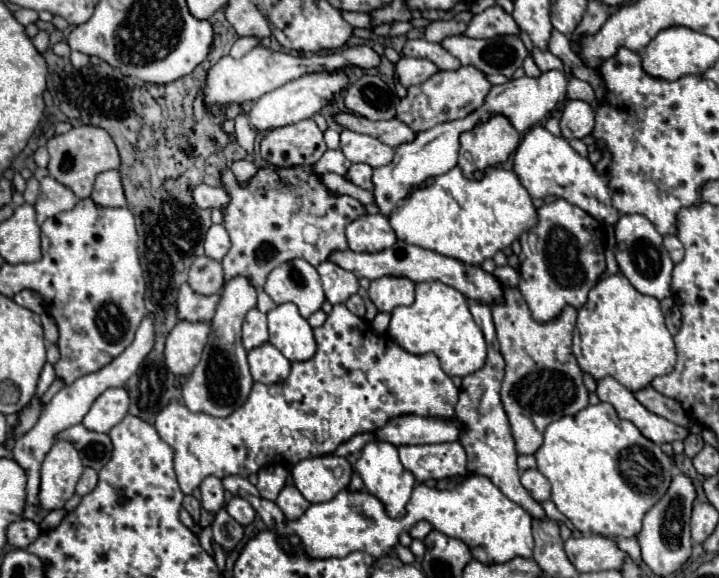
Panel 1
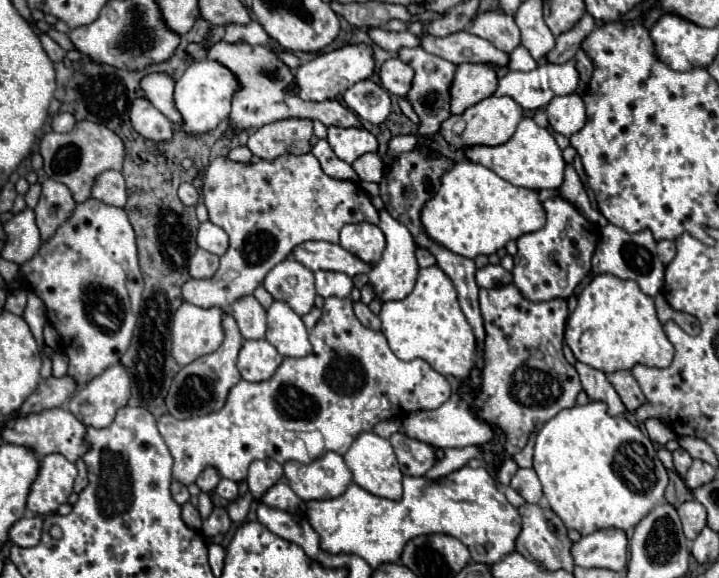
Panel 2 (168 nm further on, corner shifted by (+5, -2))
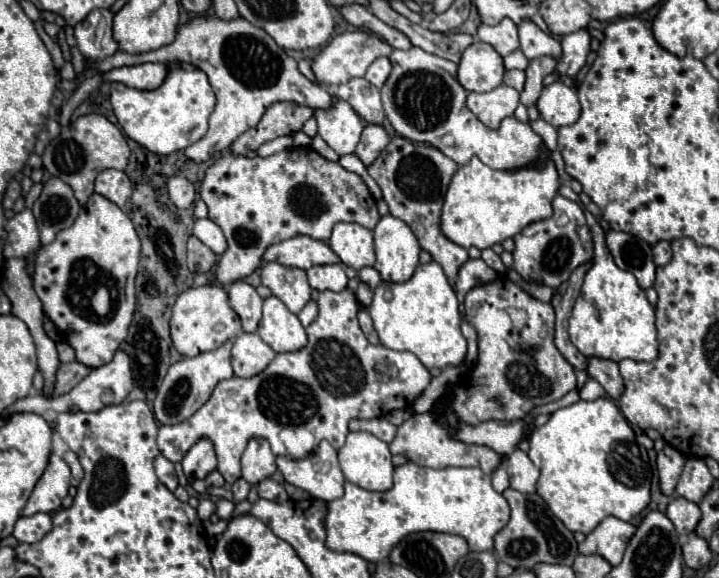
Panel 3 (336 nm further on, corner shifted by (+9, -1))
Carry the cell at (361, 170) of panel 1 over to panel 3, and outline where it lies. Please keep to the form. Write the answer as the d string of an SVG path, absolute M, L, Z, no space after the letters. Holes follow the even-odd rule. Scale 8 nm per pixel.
M365 125L355 153L359 155L359 159L365 165L371 165L371 161L375 161L375 157L379 157L379 153L389 145L389 141L391 139L381 125Z

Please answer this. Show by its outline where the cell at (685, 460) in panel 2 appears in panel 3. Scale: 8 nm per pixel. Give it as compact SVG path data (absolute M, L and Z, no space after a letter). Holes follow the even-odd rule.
M665 445L657 453L657 469L659 469L659 487L663 495L673 495L679 475L683 471L685 457L671 445Z

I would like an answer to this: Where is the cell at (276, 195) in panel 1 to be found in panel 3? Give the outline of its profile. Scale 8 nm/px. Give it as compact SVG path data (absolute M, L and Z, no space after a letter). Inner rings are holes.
M291 147L271 157L233 157L223 153L205 173L201 183L201 197L209 207L209 219L223 229L229 243L217 265L217 281L221 285L249 277L259 267L263 249L267 249L271 243L279 243L297 235L309 235L317 241L327 241L331 237L333 225L339 221L351 221L363 225L365 229L373 229L381 219L375 199L371 197L363 179L357 173L343 169L339 163L321 157L311 147Z

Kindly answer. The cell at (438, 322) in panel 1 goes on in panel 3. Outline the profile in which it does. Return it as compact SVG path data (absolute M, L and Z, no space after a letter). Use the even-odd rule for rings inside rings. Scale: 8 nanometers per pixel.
M435 261L419 265L405 283L383 281L377 285L373 291L373 311L369 305L369 315L373 315L373 327L385 347L413 353L429 371L459 365L465 359L467 343L461 333L459 301L443 267Z

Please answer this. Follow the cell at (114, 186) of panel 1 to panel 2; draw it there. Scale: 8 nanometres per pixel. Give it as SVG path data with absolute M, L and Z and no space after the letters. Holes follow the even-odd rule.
M107 170L103 174L99 174L99 178L93 184L93 192L91 196L95 200L101 200L109 206L119 206L123 208L127 202L127 192L125 192L125 182L123 182L123 174L117 170Z

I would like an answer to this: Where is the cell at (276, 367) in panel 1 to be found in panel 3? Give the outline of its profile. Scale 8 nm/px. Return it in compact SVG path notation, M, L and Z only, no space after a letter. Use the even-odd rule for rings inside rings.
M241 333L231 349L231 365L237 377L253 377L261 373L277 353L263 343L257 333Z

